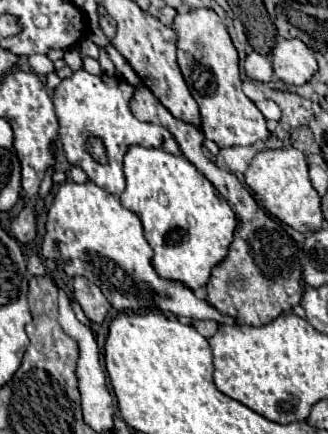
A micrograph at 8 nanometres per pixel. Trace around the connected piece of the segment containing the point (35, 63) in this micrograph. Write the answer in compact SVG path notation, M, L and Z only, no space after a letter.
M31 55L29 57L29 65L39 75L47 75L47 73L53 71L53 61L47 55Z

